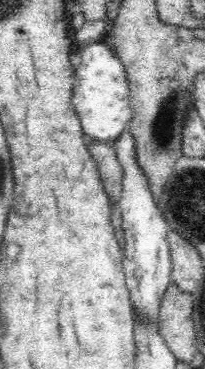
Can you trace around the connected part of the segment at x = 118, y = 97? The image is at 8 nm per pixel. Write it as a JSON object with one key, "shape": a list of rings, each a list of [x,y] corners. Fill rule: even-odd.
{"shape":[[[92,41],[76,57],[72,104],[87,138],[112,143],[120,138],[132,118],[127,71],[109,41]]]}

